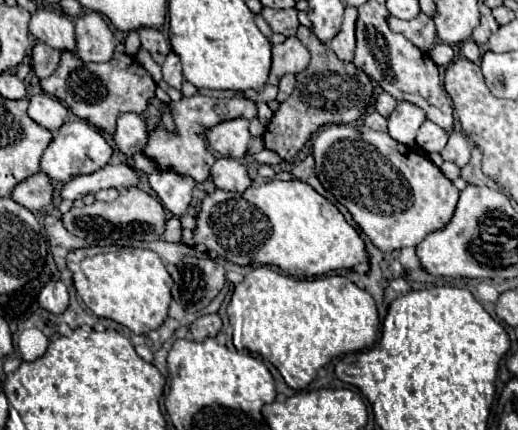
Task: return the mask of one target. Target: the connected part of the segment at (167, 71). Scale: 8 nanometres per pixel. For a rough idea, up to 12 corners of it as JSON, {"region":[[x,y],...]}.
{"region":[[174,52],[162,64],[164,80],[176,90],[184,80],[180,58]]}

